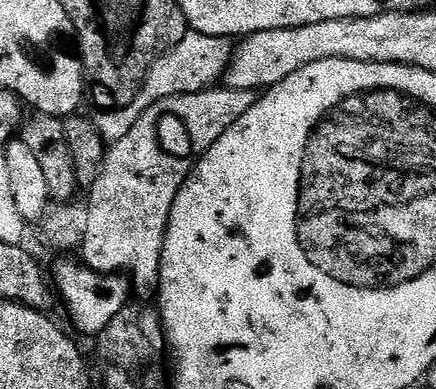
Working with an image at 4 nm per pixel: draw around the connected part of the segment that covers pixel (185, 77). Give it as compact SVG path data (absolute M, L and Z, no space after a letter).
M196 32L185 34L179 44L172 46L157 59L157 63L145 77L145 83L139 88L139 96L135 96L131 104L117 106L96 115L95 121L102 136L106 140L122 138L127 132L131 132L131 124L135 124L135 120L139 120L139 116L144 110L151 108L151 104L180 94L197 94L200 90L210 89L214 84L220 83L226 67L229 66L230 53L231 42L228 38L216 38Z

